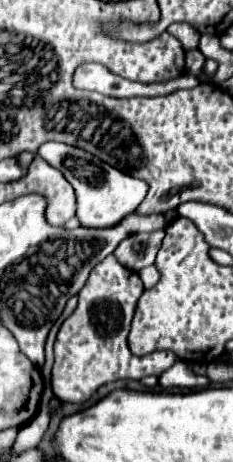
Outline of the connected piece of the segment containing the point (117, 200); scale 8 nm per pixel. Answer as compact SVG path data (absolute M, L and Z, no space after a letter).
M48 141L38 149L36 155L40 155L44 161L56 167L74 187L76 205L78 205L76 217L84 227L112 227L114 223L120 223L120 219L124 219L126 215L138 209L138 205L144 201L148 193L148 183L144 179L136 179L128 173L122 173L112 165L100 161L98 157L90 155L88 151L76 149L72 145Z

